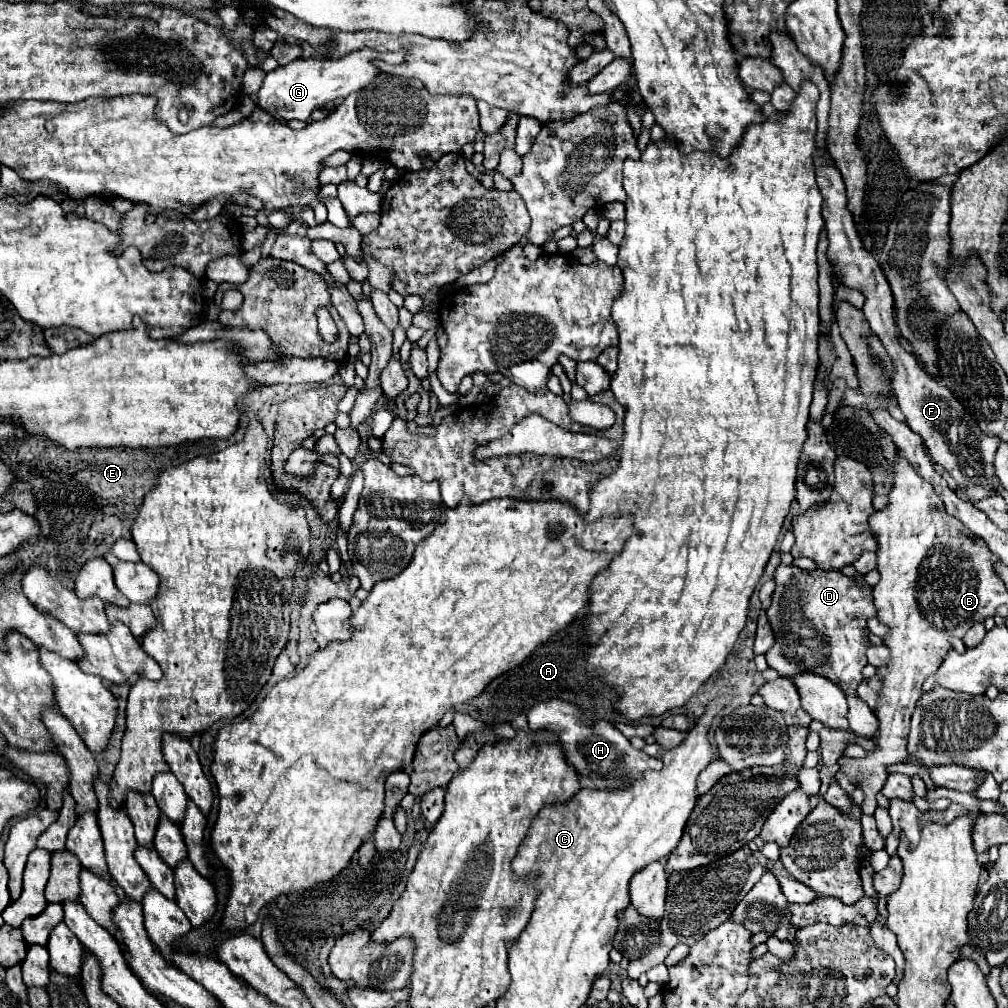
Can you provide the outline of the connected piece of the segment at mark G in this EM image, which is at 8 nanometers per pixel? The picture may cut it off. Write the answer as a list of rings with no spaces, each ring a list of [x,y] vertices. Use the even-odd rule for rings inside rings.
[[[358,49],[342,59],[326,59],[326,57],[310,57],[310,59],[296,59],[284,67],[278,67],[266,73],[264,83],[258,91],[258,107],[272,115],[274,119],[302,119],[306,121],[314,109],[324,107],[330,101],[340,97],[348,97],[350,93],[366,87],[380,71],[372,65],[372,59],[382,59],[386,63],[402,63],[404,51],[396,53],[378,53],[374,49]]]

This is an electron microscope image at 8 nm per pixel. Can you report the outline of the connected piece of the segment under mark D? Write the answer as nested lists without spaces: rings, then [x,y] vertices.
[[[780,563],[776,573],[774,573],[774,581],[776,581],[776,589],[772,593],[772,605],[768,607],[768,621],[774,629],[776,641],[774,647],[770,647],[770,651],[766,653],[766,661],[772,669],[776,669],[782,677],[794,677],[798,673],[816,673],[822,677],[832,679],[834,683],[838,683],[846,697],[848,697],[848,721],[850,721],[850,729],[856,735],[864,735],[864,737],[874,737],[878,733],[878,717],[874,715],[874,709],[870,709],[858,695],[856,689],[862,683],[862,669],[866,667],[868,659],[866,659],[866,651],[868,651],[868,635],[866,635],[866,623],[870,617],[876,617],[876,607],[872,601],[872,585],[866,583],[864,575],[858,573],[854,577],[846,577],[840,571],[824,571],[824,569],[814,569],[814,571],[806,571],[800,569],[796,565],[784,565]]]

